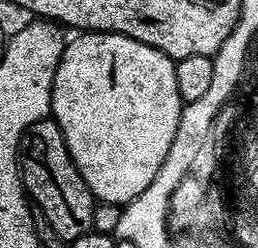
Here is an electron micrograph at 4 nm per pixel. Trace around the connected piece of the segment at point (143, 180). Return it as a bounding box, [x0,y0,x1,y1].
[51,32,182,207]

